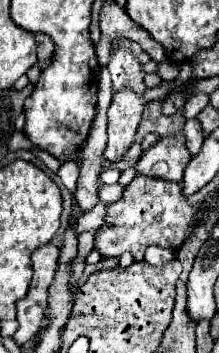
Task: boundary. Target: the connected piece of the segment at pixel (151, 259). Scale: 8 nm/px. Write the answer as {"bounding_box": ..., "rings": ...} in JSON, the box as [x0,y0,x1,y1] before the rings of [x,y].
{"bounding_box":[145,247,175,265],"rings":[[[147,247],[147,251],[145,251],[145,261],[149,265],[165,265],[173,257],[175,257],[175,251],[165,249],[165,247]]]}

